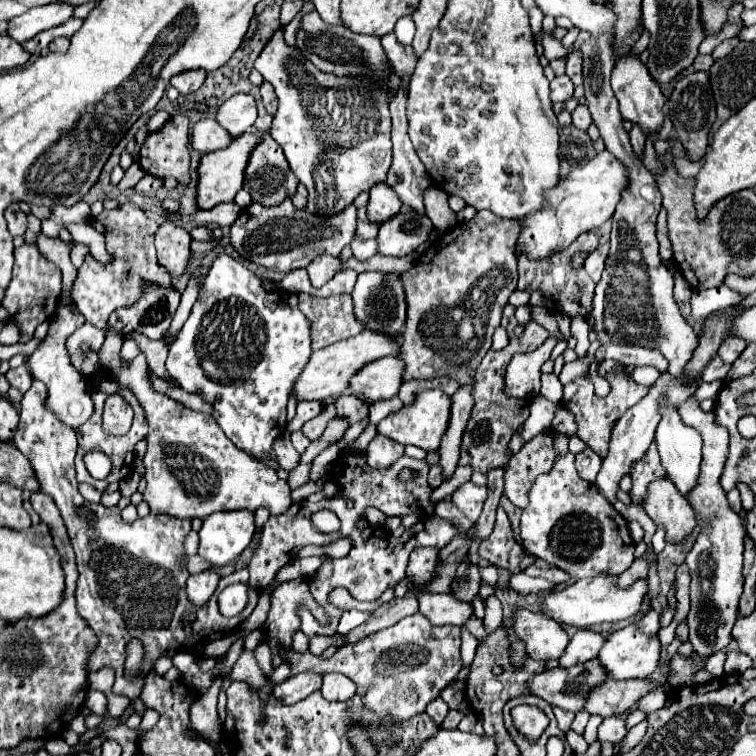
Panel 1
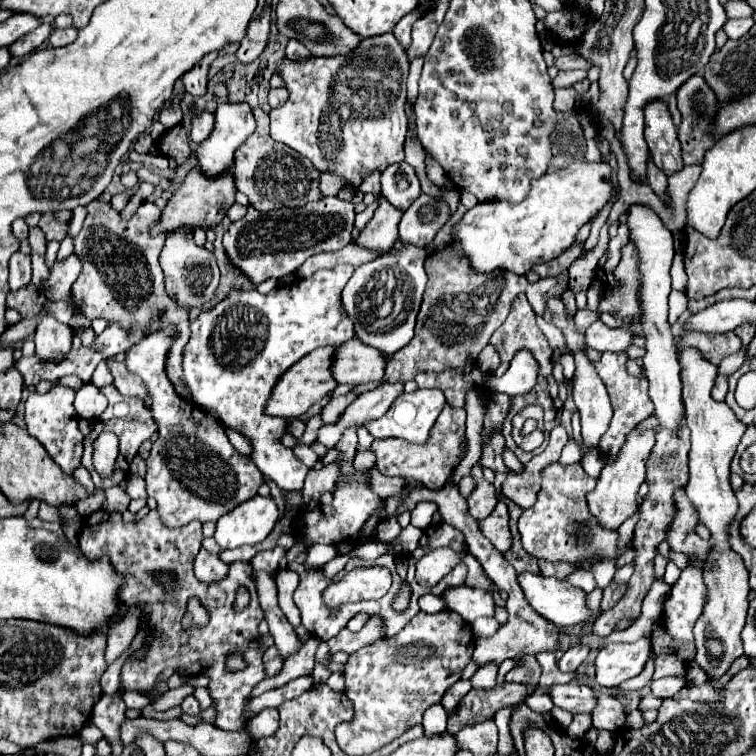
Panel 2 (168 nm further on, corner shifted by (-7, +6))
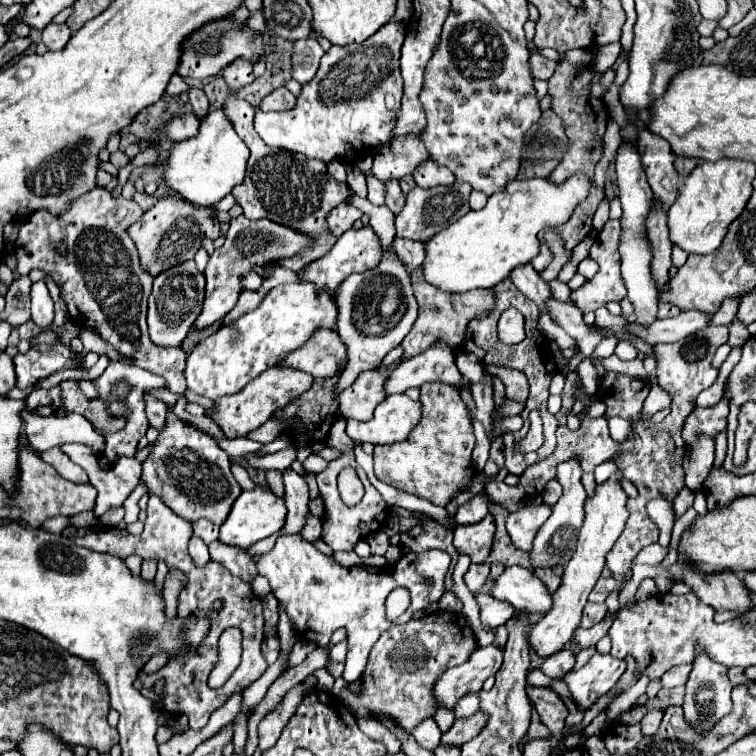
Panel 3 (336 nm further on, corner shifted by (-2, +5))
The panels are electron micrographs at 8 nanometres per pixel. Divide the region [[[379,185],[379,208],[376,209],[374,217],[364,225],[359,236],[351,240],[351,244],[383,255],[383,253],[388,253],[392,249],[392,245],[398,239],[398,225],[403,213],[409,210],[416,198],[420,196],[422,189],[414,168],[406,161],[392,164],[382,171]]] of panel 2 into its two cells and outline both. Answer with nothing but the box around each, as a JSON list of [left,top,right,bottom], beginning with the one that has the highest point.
[[380,162,422,213],[351,196,403,255]]

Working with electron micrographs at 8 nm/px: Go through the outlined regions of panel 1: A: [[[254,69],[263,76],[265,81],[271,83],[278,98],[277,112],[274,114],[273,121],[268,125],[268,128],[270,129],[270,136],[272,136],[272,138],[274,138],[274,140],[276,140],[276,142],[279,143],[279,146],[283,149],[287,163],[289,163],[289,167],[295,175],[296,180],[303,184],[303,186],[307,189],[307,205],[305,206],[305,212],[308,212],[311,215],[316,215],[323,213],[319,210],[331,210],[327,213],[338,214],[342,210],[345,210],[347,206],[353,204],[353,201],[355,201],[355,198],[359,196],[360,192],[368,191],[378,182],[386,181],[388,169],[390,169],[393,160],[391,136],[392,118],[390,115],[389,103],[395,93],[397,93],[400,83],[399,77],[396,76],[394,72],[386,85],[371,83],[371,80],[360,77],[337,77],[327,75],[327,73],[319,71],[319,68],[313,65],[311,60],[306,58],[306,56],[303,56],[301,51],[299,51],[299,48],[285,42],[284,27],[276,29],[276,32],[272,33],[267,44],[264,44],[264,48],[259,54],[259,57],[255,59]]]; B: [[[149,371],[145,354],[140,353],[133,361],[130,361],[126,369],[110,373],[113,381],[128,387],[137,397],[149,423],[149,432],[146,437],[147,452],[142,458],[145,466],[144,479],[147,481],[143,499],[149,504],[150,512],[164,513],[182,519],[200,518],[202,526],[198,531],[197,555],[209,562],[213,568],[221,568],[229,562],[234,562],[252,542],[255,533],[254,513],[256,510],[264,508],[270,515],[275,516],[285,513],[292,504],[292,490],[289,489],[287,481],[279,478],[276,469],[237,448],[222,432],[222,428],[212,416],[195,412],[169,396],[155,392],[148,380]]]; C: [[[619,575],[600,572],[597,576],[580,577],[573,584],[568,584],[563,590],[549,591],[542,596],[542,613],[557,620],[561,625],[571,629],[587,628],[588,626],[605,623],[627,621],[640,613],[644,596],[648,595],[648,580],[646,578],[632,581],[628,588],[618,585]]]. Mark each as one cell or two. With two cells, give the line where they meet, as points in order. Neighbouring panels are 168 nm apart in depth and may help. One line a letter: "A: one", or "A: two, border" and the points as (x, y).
A: one
B: two, border (253, 513), (242, 509), (220, 510), (210, 513), (202, 521)
C: one

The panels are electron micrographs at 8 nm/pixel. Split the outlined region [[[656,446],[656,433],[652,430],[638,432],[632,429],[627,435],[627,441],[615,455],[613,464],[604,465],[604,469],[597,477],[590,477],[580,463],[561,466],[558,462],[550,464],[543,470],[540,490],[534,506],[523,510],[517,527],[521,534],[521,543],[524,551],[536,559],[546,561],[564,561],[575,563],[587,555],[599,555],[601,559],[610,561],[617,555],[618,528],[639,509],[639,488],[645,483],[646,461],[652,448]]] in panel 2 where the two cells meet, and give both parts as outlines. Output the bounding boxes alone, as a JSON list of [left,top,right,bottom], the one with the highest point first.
[[586,429,655,532],[517,462,618,563]]

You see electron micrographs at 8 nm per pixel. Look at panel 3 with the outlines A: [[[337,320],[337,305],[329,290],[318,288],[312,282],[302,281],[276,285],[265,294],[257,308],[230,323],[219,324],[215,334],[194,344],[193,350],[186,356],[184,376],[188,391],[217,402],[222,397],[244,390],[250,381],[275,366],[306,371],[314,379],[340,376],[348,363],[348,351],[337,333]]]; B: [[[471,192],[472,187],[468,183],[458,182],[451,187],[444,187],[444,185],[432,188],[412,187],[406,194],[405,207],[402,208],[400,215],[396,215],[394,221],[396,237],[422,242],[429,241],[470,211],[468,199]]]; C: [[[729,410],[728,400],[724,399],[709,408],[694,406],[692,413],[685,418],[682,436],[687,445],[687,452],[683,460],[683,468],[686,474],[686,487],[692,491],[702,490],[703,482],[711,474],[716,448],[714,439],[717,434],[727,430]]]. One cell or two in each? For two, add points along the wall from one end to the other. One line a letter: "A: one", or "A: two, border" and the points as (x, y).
A: two, border (335, 330), (324, 327), (318, 328), (312, 333), (305, 344), (291, 351), (280, 365)
B: one
C: two, border (713, 439), (701, 435), (696, 442), (687, 447)

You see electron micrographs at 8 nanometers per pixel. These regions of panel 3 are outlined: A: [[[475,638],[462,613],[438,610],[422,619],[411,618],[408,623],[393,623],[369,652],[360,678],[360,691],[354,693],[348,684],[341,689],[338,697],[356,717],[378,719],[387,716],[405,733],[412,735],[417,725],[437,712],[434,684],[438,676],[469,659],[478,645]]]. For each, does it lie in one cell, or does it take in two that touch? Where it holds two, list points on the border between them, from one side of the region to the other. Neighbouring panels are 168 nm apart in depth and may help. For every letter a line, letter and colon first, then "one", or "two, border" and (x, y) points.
A: one

